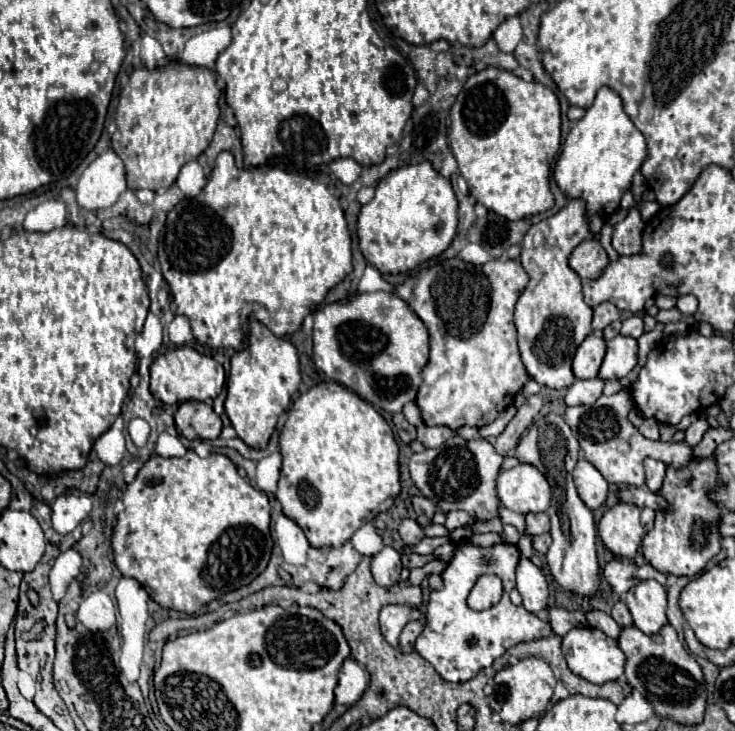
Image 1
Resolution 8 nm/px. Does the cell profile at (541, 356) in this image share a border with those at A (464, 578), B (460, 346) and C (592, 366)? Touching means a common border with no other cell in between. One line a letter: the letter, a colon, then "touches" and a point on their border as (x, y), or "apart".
A: apart
B: touches (514, 323)
C: touches (575, 352)

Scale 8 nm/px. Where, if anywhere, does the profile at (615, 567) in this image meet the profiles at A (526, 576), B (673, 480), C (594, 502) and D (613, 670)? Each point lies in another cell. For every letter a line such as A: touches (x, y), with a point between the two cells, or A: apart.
A: apart
B: touches (656, 569)
C: apart
D: apart

